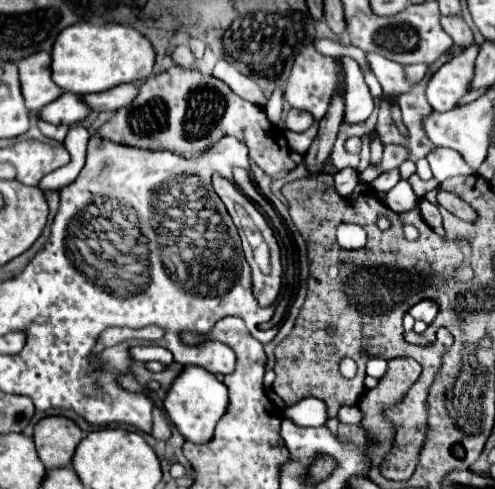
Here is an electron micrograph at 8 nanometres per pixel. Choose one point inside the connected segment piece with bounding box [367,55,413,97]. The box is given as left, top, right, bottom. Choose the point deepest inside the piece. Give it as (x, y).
(391, 75)

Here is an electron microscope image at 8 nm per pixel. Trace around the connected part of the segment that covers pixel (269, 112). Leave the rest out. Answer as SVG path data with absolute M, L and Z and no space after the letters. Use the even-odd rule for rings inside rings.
M277 88L268 99L264 109L267 118L273 125L277 125L282 118L284 101L283 91L279 88Z

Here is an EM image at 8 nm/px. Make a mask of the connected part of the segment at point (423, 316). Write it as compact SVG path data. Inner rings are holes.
M425 299L417 303L408 311L415 320L421 320L427 325L431 324L438 313L438 305L433 300Z

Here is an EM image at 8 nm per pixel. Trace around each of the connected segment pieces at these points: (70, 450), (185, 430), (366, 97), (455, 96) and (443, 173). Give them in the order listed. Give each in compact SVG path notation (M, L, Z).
M43 417L33 431L37 455L45 469L69 467L81 439L81 429L67 417Z
M195 365L183 369L183 373L173 381L167 397L163 399L163 405L171 423L191 443L203 443L203 441L209 441L209 437L213 437L213 429L221 419L221 415L225 413L227 403L229 403L229 397L223 381L217 375Z
M351 57L343 59L345 75L347 75L347 87L345 87L345 121L347 123L359 123L365 121L373 111L373 97L369 93L367 83L363 81L363 73Z
M477 45L463 49L431 77L427 85L427 101L435 111L449 111L457 107L461 97L469 93L477 51Z
M436 148L427 155L433 177L443 183L453 175L471 175L473 171L465 165L463 157L457 151L449 148Z

